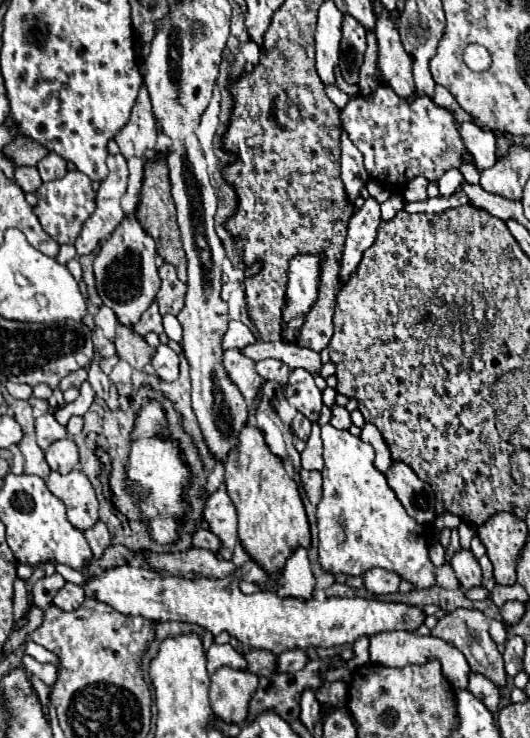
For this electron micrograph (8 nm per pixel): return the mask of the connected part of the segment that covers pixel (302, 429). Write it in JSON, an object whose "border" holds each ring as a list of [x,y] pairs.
{"border":[[[297,412],[295,420],[293,420],[293,424],[291,424],[291,430],[293,430],[293,434],[299,436],[301,440],[307,440],[309,434],[311,434],[311,422],[309,422],[301,412]]]}

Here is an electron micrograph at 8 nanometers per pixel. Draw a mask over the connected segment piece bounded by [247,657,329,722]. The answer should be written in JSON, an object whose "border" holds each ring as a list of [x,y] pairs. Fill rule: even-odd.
{"border":[[[319,657],[308,662],[303,670],[293,674],[273,674],[267,678],[259,678],[259,688],[249,702],[247,722],[253,722],[263,712],[275,712],[287,722],[299,718],[299,700],[303,690],[317,688],[323,682],[317,672],[329,668],[329,664],[321,662]]]}

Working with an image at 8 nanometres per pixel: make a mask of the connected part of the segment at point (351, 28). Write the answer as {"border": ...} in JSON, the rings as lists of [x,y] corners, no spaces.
{"border":[[[345,16],[343,18],[339,68],[341,68],[343,80],[351,86],[359,84],[359,68],[361,68],[361,62],[363,62],[365,48],[367,48],[365,28],[357,20],[353,20],[351,16]]]}

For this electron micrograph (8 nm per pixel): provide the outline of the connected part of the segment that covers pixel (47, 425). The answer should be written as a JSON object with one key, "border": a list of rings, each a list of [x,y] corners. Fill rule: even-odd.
{"border":[[[43,414],[35,420],[35,430],[37,430],[37,444],[45,450],[53,442],[61,440],[67,436],[67,428],[61,426],[53,414]]]}

